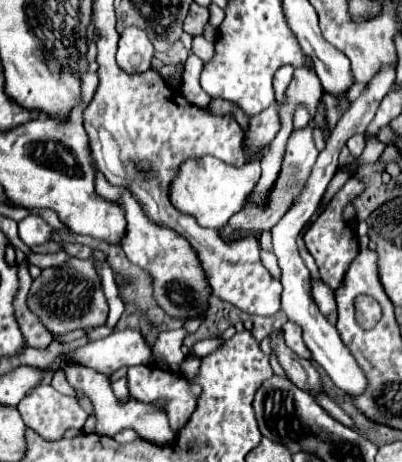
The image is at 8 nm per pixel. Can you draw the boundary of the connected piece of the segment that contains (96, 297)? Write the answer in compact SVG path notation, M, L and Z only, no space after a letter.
M68 257L60 267L42 269L42 273L32 281L26 303L28 303L28 309L52 334L62 335L74 329L100 327L106 323L106 317L108 317L108 303L92 257L88 259Z

